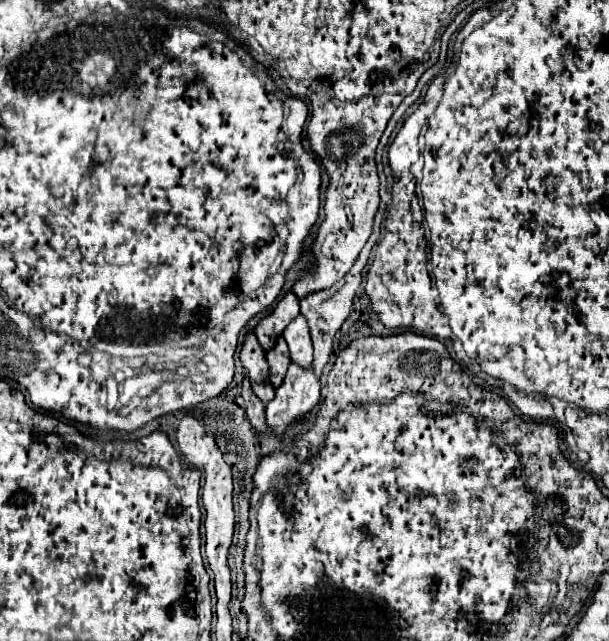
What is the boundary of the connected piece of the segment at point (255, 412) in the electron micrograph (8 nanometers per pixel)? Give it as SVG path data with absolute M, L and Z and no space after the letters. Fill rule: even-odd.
M244 379L244 391L242 397L246 401L246 417L252 425L252 429L256 433L266 433L266 419L264 419L264 405L260 403L260 399L250 391L250 383L248 379Z

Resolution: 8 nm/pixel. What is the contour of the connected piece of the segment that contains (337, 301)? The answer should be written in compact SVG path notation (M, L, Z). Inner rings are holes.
M382 153L376 155L376 165L378 165L378 175L380 175L380 199L382 199L382 201L380 201L380 209L378 209L378 213L376 213L376 223L374 223L374 231L372 231L370 241L368 241L366 247L362 249L362 253L360 253L360 257L358 257L356 265L352 267L352 271L348 271L348 279L342 279L342 283L336 285L338 291L332 287L332 289L328 289L328 291L312 293L312 295L308 295L308 297L304 297L304 299L300 301L300 313L306 317L306 321L308 321L308 325L310 325L310 335L312 335L312 343L314 343L314 361L312 361L312 369L316 371L316 377L322 375L322 369L324 369L324 365L328 363L328 357L330 357L330 353L332 353L332 339L334 339L334 335L336 335L336 329L340 329L342 321L346 321L346 317L350 315L352 299L354 299L354 293L356 293L356 289L358 289L358 285L360 285L360 279L362 279L360 273L362 273L362 269L364 269L364 265L366 265L366 261L368 261L368 257L370 257L370 249L376 245L376 239L378 239L378 235L380 235L382 215L384 215L384 211L386 211L386 207L388 207L388 203L390 203L390 195L386 193L386 177L384 177L384 171L382 171Z

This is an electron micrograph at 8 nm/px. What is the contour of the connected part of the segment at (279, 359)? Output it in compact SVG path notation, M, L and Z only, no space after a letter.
M280 337L276 341L276 347L266 353L266 361L270 365L270 373L268 373L270 383L274 383L274 387L280 387L280 383L284 381L286 369L290 365L290 355L288 355L288 347L286 347L284 337Z

